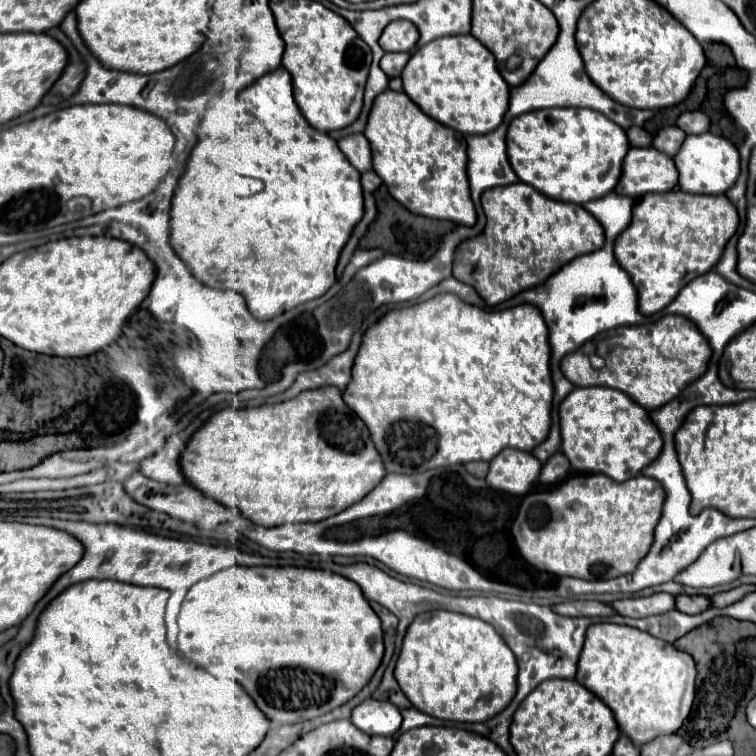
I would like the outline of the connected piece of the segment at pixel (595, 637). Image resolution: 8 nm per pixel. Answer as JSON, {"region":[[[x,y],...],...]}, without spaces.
{"region":[[[614,623],[588,627],[576,671],[576,681],[612,709],[620,731],[638,747],[682,727],[696,695],[694,679],[696,667],[688,653],[640,629]]]}

